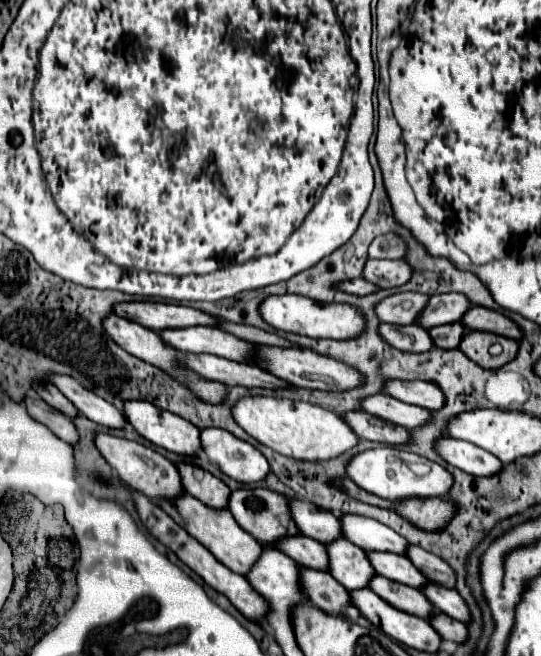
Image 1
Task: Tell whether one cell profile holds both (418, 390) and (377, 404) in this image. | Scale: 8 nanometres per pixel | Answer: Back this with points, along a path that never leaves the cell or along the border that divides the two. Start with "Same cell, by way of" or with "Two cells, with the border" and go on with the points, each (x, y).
Two cells, with the border (384, 392), (404, 403), (419, 405), (433, 412)

